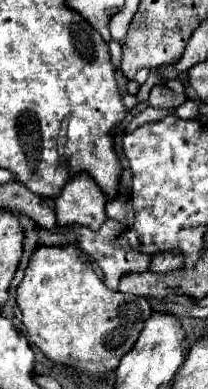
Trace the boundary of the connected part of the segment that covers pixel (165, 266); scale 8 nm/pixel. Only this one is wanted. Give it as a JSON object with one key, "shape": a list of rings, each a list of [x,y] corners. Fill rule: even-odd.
{"shape":[[[170,252],[170,254],[156,254],[152,256],[150,260],[150,272],[158,272],[158,274],[166,274],[166,272],[172,272],[172,270],[178,270],[182,268],[180,264],[184,264],[184,258],[180,258],[178,254]]]}

